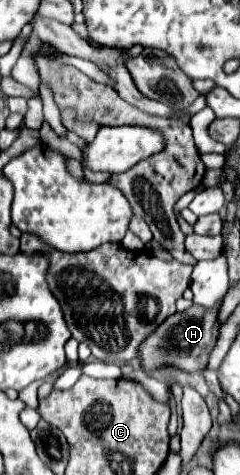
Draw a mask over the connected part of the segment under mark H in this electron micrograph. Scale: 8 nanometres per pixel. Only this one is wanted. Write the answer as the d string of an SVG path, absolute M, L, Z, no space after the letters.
M193 305L187 311L175 313L165 323L161 323L157 333L153 333L151 337L147 337L141 343L139 359L141 359L143 369L153 371L153 369L159 369L165 365L173 365L187 373L203 371L207 367L209 353L217 341L217 327L219 327L217 313L219 313L219 309L201 309L199 305Z

